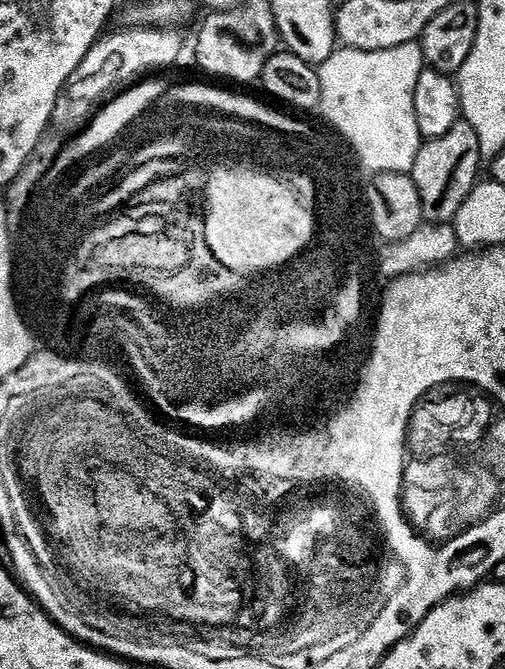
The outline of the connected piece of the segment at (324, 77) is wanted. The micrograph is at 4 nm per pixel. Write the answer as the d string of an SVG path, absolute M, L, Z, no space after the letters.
M419 43L399 44L397 48L382 52L337 54L325 64L319 65L321 84L320 112L336 132L342 130L360 149L364 161L371 165L372 174L408 174L416 165L422 137L418 130L418 118L414 114L414 90L418 90L418 78L426 70L424 49Z

